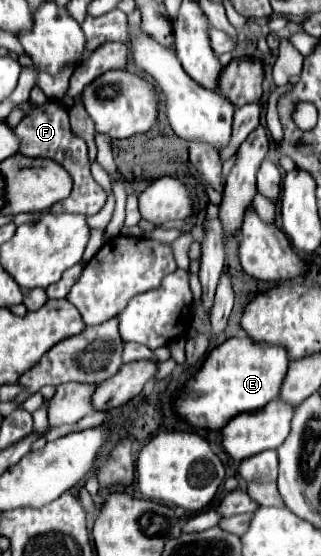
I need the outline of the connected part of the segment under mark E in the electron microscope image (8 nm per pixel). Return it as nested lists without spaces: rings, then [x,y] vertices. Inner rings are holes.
[[[232,337],[226,339],[222,345],[218,345],[216,349],[210,351],[210,355],[206,357],[204,365],[200,367],[200,371],[186,383],[184,391],[178,395],[174,409],[194,427],[204,427],[204,429],[222,429],[232,417],[236,417],[238,413],[244,411],[256,411],[264,405],[268,405],[272,399],[276,399],[280,395],[284,377],[288,373],[288,351],[282,345],[268,345],[268,343],[258,343],[250,337]]]

